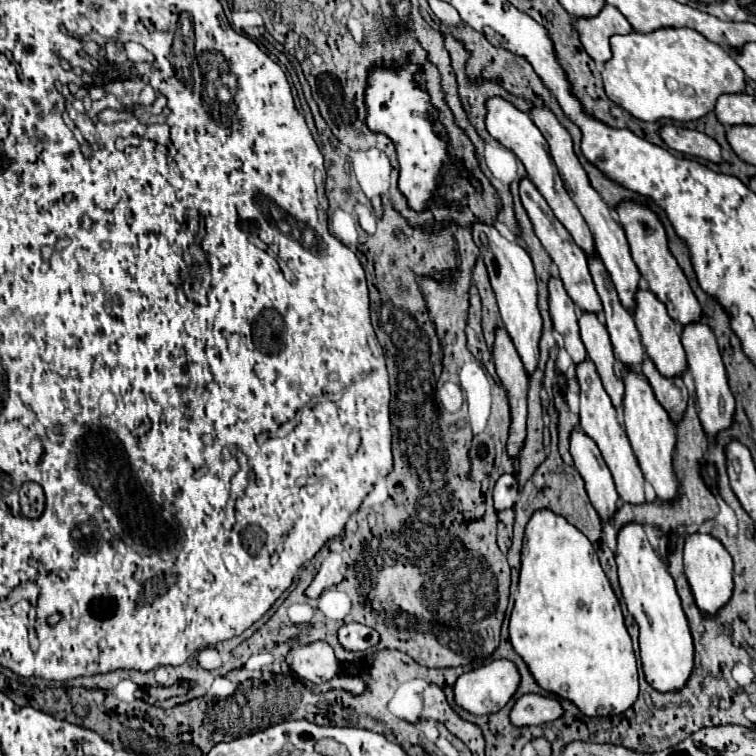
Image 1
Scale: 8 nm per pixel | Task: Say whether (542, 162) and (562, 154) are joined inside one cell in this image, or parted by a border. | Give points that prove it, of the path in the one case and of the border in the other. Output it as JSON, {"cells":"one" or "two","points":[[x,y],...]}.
{"cells":"two","points":[[529,114],[533,123],[535,123],[543,137],[547,140],[554,166],[557,166],[561,174],[565,189],[590,229]]}

